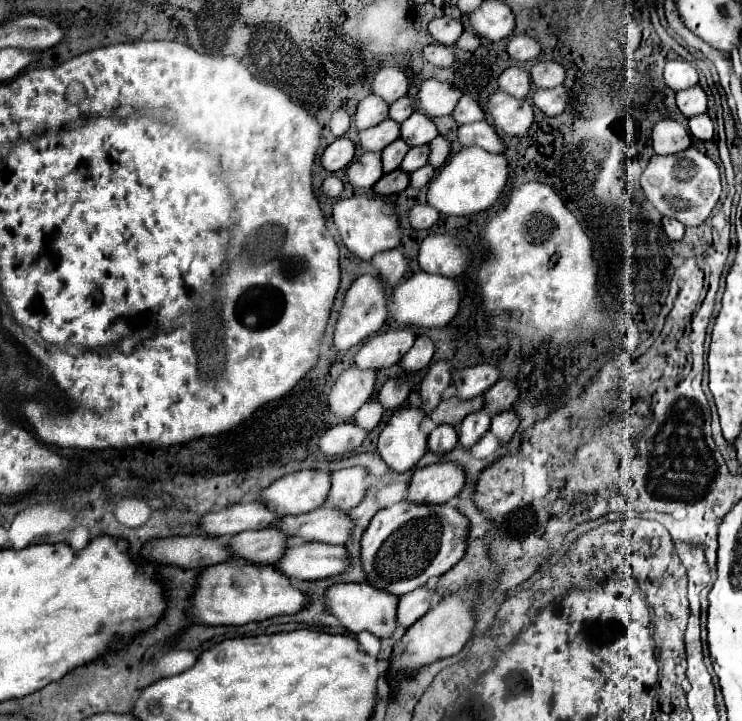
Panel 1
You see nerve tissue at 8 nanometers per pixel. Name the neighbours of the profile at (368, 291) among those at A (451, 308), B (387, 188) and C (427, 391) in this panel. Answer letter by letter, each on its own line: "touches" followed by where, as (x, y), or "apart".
A: touches (386, 301)
B: apart
C: apart

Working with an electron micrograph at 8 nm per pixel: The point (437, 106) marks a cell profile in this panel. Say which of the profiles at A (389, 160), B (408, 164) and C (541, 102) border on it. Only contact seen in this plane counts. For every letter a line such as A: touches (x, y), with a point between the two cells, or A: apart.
A: apart
B: apart
C: apart

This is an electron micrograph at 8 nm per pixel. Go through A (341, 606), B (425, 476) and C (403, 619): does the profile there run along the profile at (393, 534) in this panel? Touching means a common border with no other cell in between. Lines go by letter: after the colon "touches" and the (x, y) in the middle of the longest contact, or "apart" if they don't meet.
A: touches (381, 589)
B: touches (423, 504)
C: touches (413, 590)

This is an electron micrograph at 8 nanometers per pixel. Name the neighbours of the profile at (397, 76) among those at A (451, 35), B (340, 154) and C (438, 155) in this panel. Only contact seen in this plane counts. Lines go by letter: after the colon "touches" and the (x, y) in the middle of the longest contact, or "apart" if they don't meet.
A: apart
B: apart
C: apart

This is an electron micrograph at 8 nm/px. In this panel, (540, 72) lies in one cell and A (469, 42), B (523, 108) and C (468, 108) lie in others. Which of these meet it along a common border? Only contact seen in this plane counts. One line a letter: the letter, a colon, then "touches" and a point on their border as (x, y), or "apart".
A: apart
B: apart
C: apart

